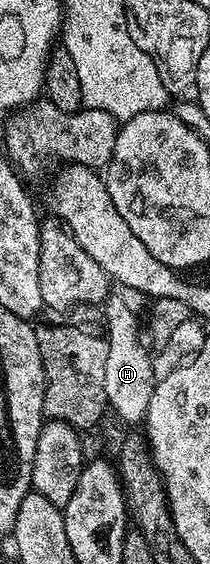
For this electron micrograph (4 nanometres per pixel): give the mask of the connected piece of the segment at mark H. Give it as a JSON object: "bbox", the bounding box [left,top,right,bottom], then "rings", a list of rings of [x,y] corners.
{"bbox":[103,293,157,425],"rings":[[[110,293],[103,303],[105,309],[105,392],[108,407],[127,424],[139,425],[146,417],[149,398],[157,380],[153,362],[139,338],[138,315],[129,308],[120,293]]]}

